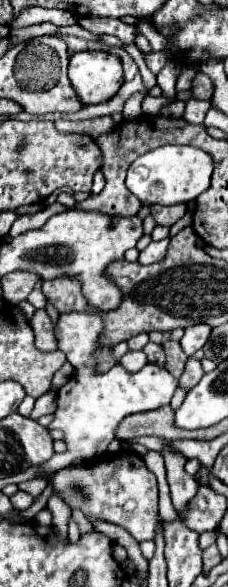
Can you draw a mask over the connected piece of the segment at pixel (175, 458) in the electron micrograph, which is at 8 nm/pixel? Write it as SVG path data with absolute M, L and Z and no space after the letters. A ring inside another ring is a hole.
M164 447L162 457L166 461L166 479L170 485L170 497L172 497L172 505L178 511L180 517L186 515L186 507L190 503L190 499L198 493L198 483L192 475L188 475L184 471L184 463L186 457L180 453L172 453L170 447Z

